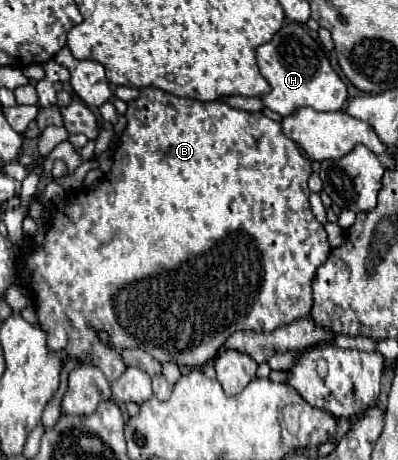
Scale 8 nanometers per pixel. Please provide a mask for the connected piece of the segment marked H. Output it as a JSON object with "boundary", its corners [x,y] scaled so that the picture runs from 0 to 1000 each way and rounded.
{"boundary":[[[716,52],[681,91],[646,104],[646,135],[661,170],[681,183],[681,200],[656,217],[671,235],[706,252],[731,252],[751,235],[791,235],[802,243],[847,243],[862,239],[872,222],[872,183],[832,148],[807,100],[776,78],[776,70],[746,52]]]}

